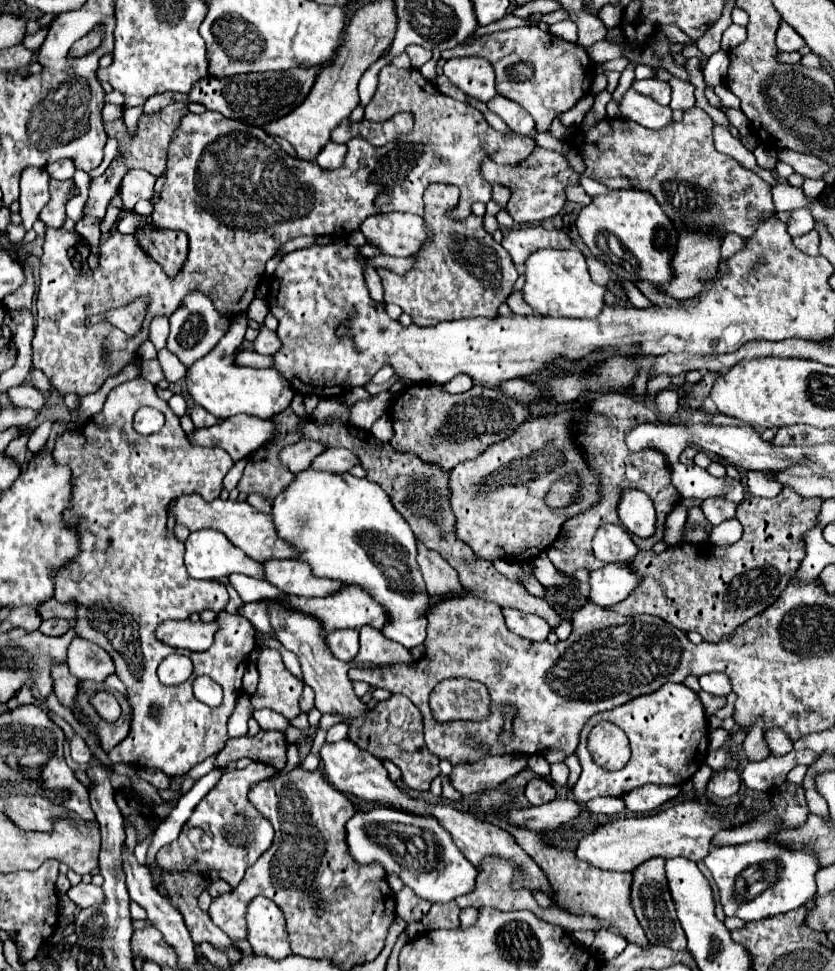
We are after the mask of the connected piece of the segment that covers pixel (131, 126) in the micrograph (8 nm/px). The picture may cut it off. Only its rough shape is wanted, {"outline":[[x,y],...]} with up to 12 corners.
{"outline":[[142,106],[124,108],[124,126],[130,134],[136,132]]}

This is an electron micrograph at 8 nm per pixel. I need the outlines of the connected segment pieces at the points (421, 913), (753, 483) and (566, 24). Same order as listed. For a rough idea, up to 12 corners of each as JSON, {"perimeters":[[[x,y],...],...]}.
{"perimeters":[[[403,887],[396,893],[396,914],[420,921],[432,903]],[[748,472],[750,496],[778,496],[782,484]],[[566,20],[549,27],[550,33],[576,43],[578,29]]]}

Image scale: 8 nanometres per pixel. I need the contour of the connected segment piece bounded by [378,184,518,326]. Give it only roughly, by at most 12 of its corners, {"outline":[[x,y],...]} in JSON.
{"outline":[[430,184],[430,240],[404,276],[378,268],[384,302],[418,326],[496,318],[518,280],[454,186]]}

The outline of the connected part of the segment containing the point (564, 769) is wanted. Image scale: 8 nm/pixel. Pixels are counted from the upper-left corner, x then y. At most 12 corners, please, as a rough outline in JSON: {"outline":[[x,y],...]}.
{"outline":[[564,762],[552,764],[550,778],[566,786],[568,766]]}

